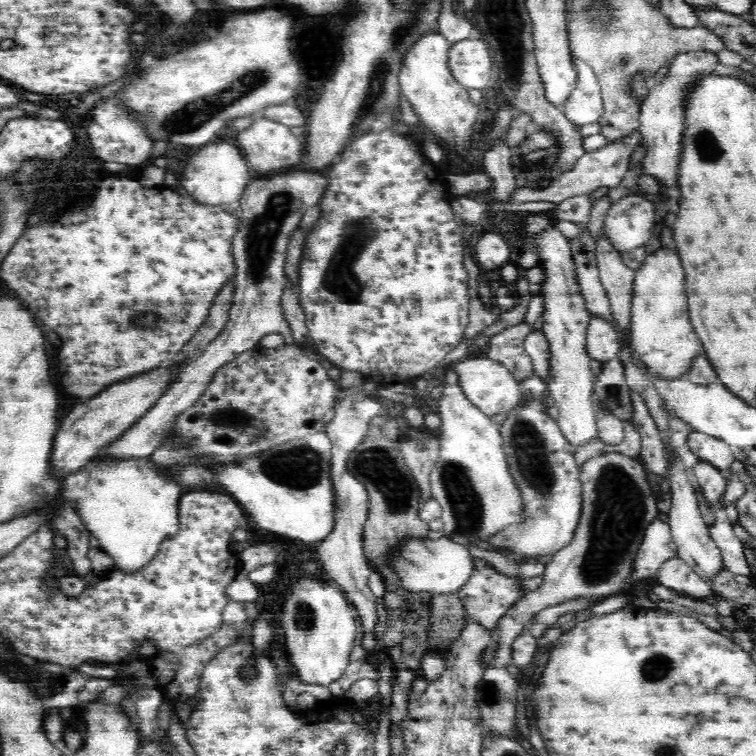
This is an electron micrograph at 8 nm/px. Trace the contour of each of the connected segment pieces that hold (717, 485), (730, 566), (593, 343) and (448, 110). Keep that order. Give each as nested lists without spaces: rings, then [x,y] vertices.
[[[698,461],[694,466],[694,478],[699,490],[704,495],[711,510],[717,511],[725,496],[728,480],[720,475],[720,471],[710,463]]]
[[[730,521],[714,522],[709,526],[712,540],[718,545],[722,555],[722,563],[726,569],[736,574],[754,577],[753,566],[748,563],[744,555],[744,544],[734,534],[733,524]]]
[[[596,315],[589,316],[586,350],[588,355],[601,363],[617,356],[620,352],[619,332],[608,319]]]
[[[430,33],[426,34],[425,38],[418,38],[418,42],[414,42],[414,46],[405,54],[404,61],[402,61],[399,87],[412,105],[414,113],[420,116],[422,122],[426,126],[430,126],[430,130],[436,134],[436,140],[448,142],[450,150],[456,150],[460,156],[466,156],[472,146],[474,124],[476,124],[476,120],[479,120],[480,108],[470,101],[468,89],[453,77],[448,62],[447,52],[449,49],[450,44],[439,33]]]

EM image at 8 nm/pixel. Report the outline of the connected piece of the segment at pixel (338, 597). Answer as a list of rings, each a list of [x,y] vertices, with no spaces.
[[[316,575],[304,576],[294,584],[290,598],[284,602],[284,616],[279,625],[284,630],[283,648],[296,678],[308,684],[329,685],[344,676],[356,646],[355,615],[356,610],[344,599],[342,591]]]

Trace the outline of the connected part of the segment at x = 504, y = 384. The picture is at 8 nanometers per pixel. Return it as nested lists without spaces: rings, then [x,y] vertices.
[[[484,352],[470,355],[454,362],[455,373],[460,379],[460,387],[466,398],[474,403],[484,414],[495,419],[502,411],[511,411],[520,403],[520,382],[502,364],[486,357]]]

